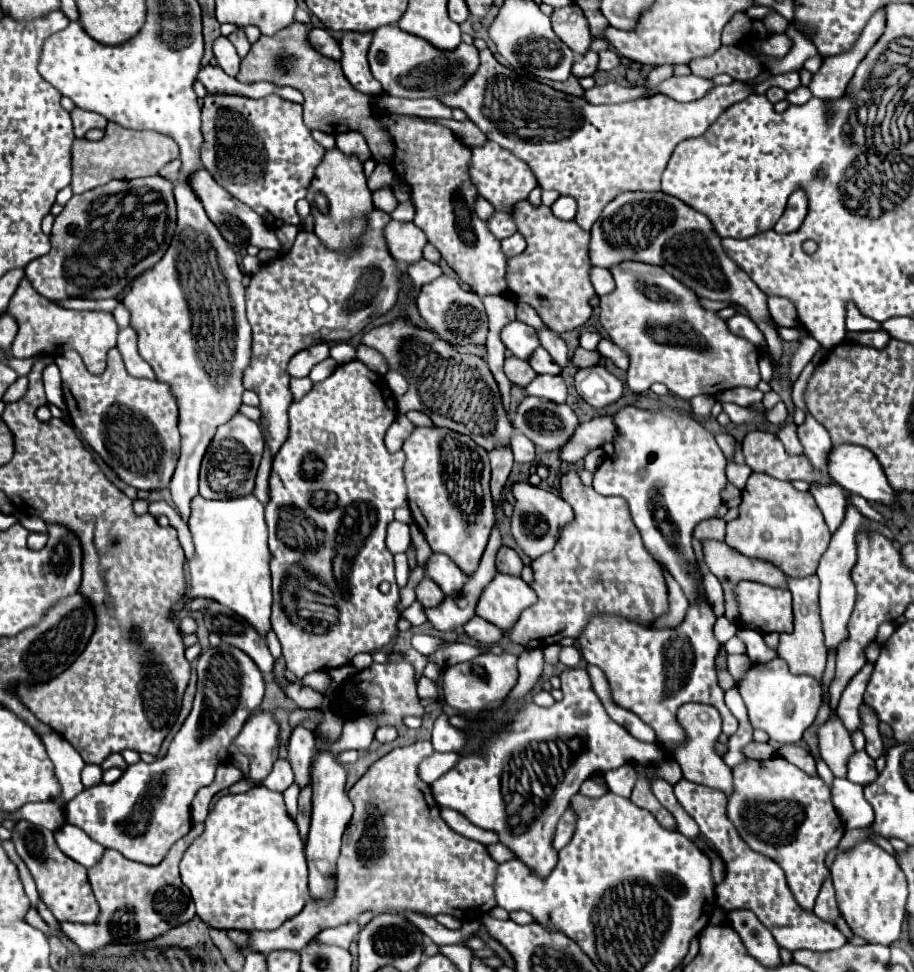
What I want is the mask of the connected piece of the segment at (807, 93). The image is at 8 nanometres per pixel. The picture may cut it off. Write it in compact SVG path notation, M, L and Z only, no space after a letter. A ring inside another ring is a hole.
M801 86L801 88L793 90L793 92L789 92L789 94L787 94L787 100L789 100L791 104L805 104L811 96L813 96L811 90L809 90L807 86Z

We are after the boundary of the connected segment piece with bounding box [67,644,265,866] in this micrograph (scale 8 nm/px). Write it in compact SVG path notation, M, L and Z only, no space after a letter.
M221 644L217 648L203 652L197 660L197 674L199 674L199 682L197 682L193 710L187 716L181 730L171 740L167 754L163 758L157 758L153 764L137 762L133 766L127 766L127 770L117 782L85 788L67 804L69 824L79 826L89 838L99 842L101 846L119 850L129 860L137 860L151 866L159 864L167 856L169 848L191 830L191 802L197 790L213 782L217 766L229 760L231 742L237 738L251 712L263 700L265 682L257 664L235 646Z

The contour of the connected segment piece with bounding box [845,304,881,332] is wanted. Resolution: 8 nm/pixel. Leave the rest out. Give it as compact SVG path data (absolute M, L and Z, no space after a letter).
M853 304L847 306L847 320L845 320L845 324L847 324L847 330L853 330L853 332L881 330L881 324L879 324L879 322L863 316L863 314L857 310L857 306L853 306Z

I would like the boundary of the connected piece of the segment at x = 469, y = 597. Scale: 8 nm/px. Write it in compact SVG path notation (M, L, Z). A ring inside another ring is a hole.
M495 524L491 530L487 548L483 552L483 558L479 562L477 574L471 576L471 580L463 586L459 594L445 596L445 600L439 606L425 610L427 620L437 630L453 630L457 626L465 626L465 622L469 622L475 616L475 608L477 608L477 600L481 598L481 592L497 574L495 556L499 548L501 548L501 532L499 532L499 526Z

